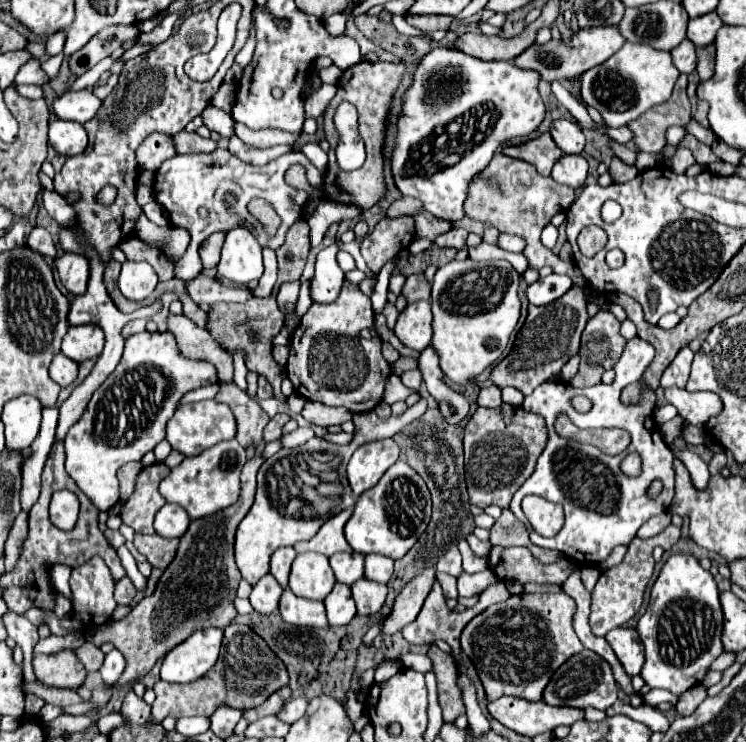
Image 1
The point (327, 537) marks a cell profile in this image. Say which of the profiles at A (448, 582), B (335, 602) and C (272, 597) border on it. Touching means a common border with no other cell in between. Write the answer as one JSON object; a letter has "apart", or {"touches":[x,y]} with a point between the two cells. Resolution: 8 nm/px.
{"A":"apart","B":"apart","C":"apart"}

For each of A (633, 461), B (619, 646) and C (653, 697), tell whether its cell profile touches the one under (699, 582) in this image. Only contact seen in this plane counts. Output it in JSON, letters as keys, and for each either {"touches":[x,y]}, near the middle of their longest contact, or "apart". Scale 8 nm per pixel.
{"A":"apart","B":{"touches":[643,650]},"C":{"touches":[666,690]}}

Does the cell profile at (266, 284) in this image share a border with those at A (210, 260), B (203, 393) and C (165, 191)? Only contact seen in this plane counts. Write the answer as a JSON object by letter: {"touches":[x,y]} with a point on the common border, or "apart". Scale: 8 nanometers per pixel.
{"A":"apart","B":"apart","C":{"touches":[269,247]}}

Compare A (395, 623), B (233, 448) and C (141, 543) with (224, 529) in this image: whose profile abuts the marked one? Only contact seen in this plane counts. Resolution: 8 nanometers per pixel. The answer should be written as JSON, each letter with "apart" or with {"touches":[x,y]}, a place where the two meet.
{"A":"apart","B":{"touches":[229,505]},"C":{"touches":[174,556]}}

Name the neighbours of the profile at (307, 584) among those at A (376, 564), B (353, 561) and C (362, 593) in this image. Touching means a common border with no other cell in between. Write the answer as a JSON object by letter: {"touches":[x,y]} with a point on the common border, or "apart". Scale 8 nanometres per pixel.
{"A":"apart","B":{"touches":[332,570]},"C":"apart"}

